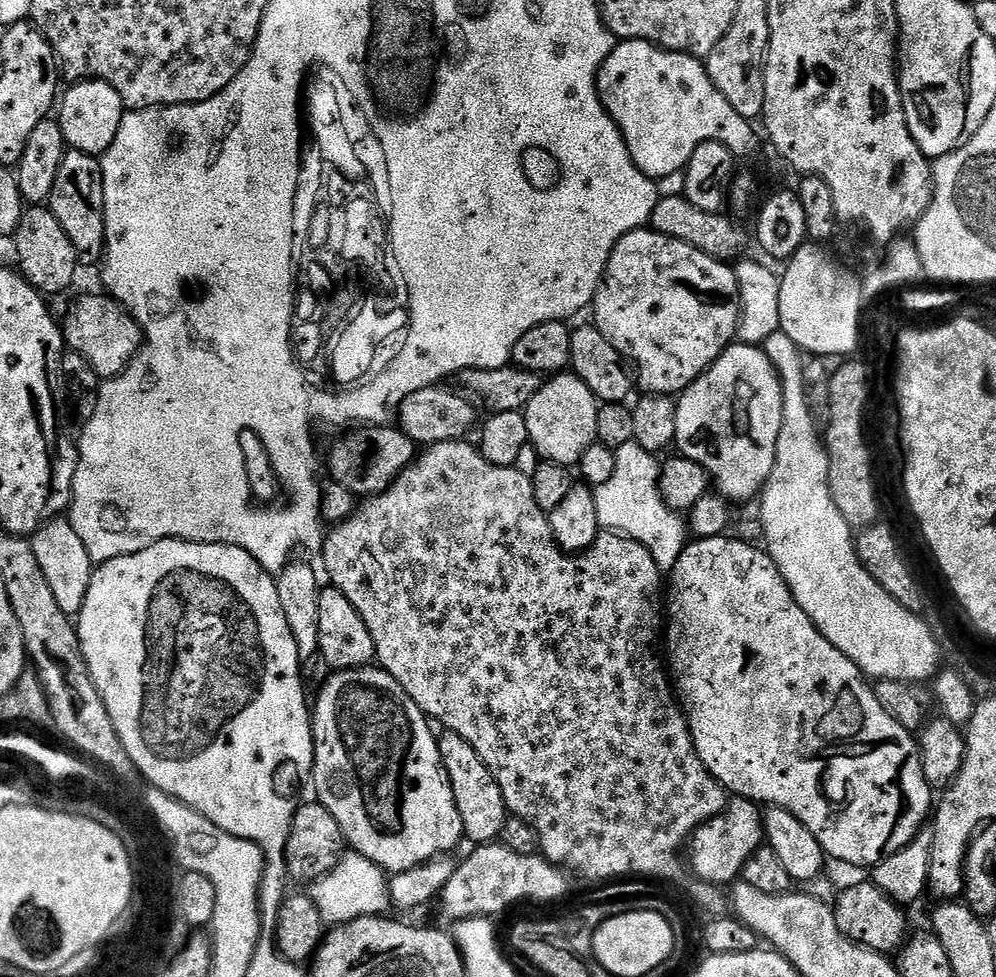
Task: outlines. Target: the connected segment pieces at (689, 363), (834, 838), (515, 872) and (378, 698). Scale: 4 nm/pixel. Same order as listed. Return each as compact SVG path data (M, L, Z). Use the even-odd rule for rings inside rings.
M647 227L635 228L616 243L616 249L613 250L612 257L608 260L608 268L604 271L604 279L596 292L595 308L594 326L622 353L625 360L634 365L639 387L641 384L644 387L643 391L653 396L675 397L676 392L687 393L689 386L737 339L740 326L740 287L738 286L736 269L731 263L715 260L710 254L704 254L702 250L698 250L686 242L664 236L660 232L649 230Z
M725 534L722 536L711 536L705 540L699 538L693 539L691 543L685 547L684 553L678 558L676 565L670 570L670 576L672 576L672 593L670 593L669 596L667 593L666 596L666 664L670 669L670 680L674 685L674 691L684 709L685 716L688 717L690 734L692 735L692 741L696 747L698 758L702 758L702 762L706 766L708 773L711 774L719 784L723 784L729 793L735 794L736 796L745 796L748 800L755 800L756 803L761 806L775 806L777 808L790 810L790 814L794 814L794 818L798 818L798 822L802 822L802 826L806 826L806 830L810 830L810 834L814 834L814 838L818 838L825 857L832 859L833 856L834 859L841 860L844 864L868 864L867 866L880 864L886 858L898 854L898 850L906 847L909 842L919 834L920 829L925 827L926 821L929 819L930 813L934 808L934 790L928 785L924 777L924 767L922 766L920 745L917 737L913 735L913 733L907 732L906 729L888 713L886 706L882 706L882 702L876 697L875 687L869 683L864 673L860 671L859 666L854 662L850 662L850 658L846 658L846 654L842 654L842 650L835 648L835 646L816 629L814 622L806 614L806 610L802 610L802 606L798 606L798 602L794 598L790 586L786 586L786 582L782 578L778 566L768 557L767 551L765 551L763 547L755 548L754 545L747 544L744 540L731 540L730 537L731 535Z
M502 842L482 844L471 850L473 852L464 861L457 863L456 872L446 882L444 891L438 897L438 904L444 907L445 914L452 922L468 920L471 916L496 918L499 912L506 911L511 904L520 904L523 900L560 900L568 892L569 873L544 859L543 855L514 854L514 850L510 850Z
M379 666L345 668L333 671L331 675L332 677L321 686L316 700L314 696L314 707L310 712L314 729L314 739L312 741L314 762L312 763L310 784L311 787L316 787L315 799L322 806L326 806L326 810L330 810L330 814L334 814L338 826L342 826L347 847L353 853L370 858L370 862L374 862L388 874L408 871L436 857L454 853L452 851L459 846L460 840L465 839L464 823L462 822L462 814L458 812L458 806L454 800L454 790L450 786L450 778L446 774L444 763L440 757L438 740L430 734L430 727L427 726L429 717L425 716L420 705L412 701L410 694L406 694L406 690L402 690L400 683Z

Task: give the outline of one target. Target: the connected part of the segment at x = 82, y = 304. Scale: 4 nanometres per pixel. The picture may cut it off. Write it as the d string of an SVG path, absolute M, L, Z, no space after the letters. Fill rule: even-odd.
M108 294L82 297L76 309L62 320L62 331L65 345L75 355L81 356L100 378L120 375L142 347L140 324L119 300Z

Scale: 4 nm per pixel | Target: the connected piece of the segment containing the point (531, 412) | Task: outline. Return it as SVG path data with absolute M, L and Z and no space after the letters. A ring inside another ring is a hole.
M556 374L545 379L538 394L530 398L523 413L526 418L528 439L538 450L541 461L549 464L579 465L582 454L591 444L597 443L598 410L596 396L574 374Z

